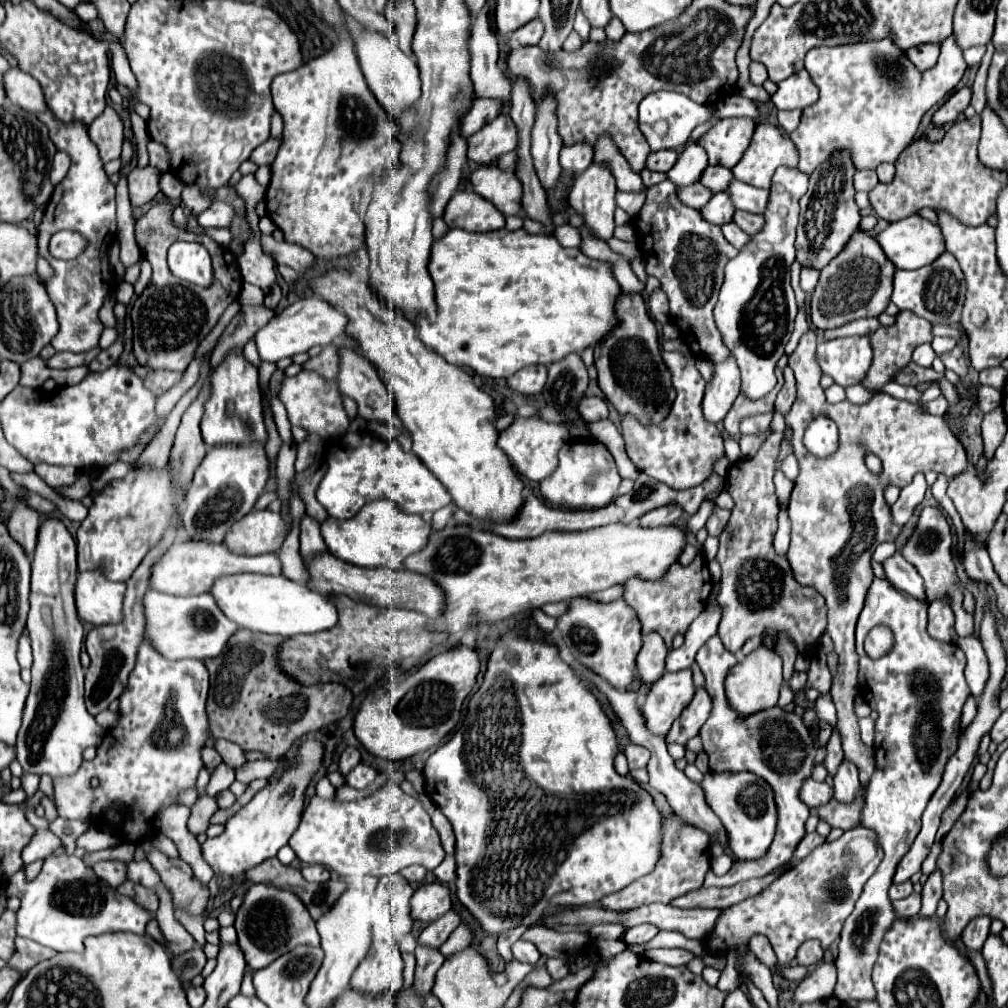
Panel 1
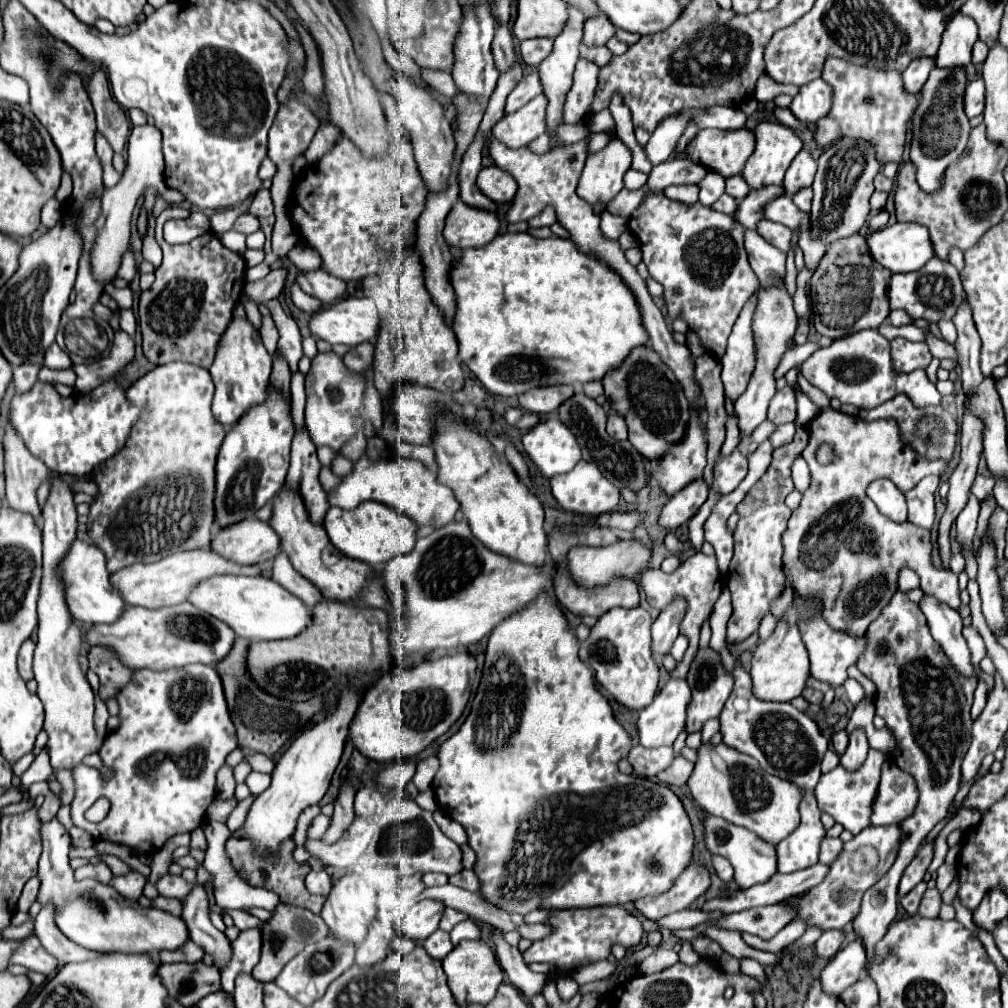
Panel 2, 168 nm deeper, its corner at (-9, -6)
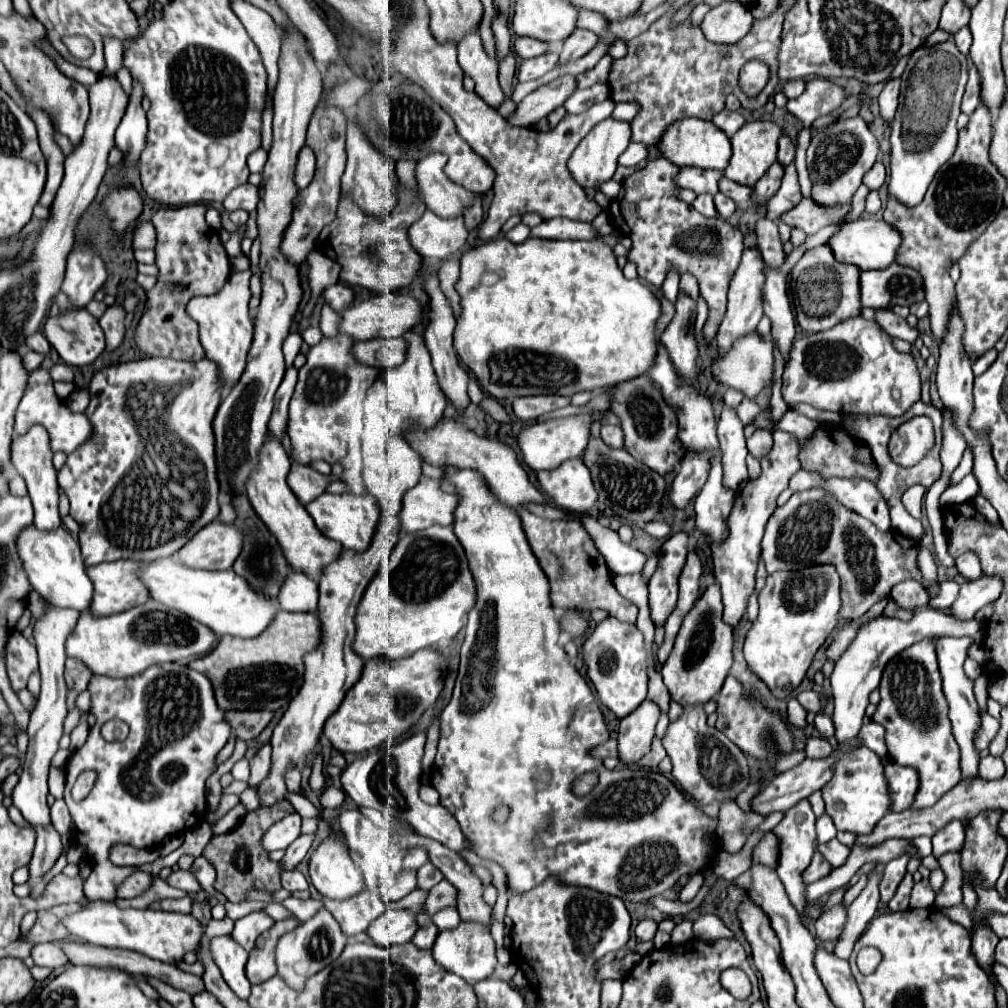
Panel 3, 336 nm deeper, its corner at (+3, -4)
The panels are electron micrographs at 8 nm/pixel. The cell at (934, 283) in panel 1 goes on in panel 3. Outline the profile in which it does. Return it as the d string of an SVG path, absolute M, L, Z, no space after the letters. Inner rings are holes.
M900 263L884 271L862 271L860 275L862 305L872 309L894 307L894 305L914 305L924 301L924 279L922 275Z

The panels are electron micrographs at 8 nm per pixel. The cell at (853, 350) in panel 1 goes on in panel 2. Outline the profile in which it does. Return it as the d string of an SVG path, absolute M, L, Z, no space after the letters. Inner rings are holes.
M878 329L858 331L840 339L834 339L828 347L816 349L802 365L800 373L810 385L818 387L828 399L856 405L858 409L874 409L898 393L908 395L916 407L940 405L942 395L930 383L924 369L910 373L896 373L890 357L890 341L878 333Z

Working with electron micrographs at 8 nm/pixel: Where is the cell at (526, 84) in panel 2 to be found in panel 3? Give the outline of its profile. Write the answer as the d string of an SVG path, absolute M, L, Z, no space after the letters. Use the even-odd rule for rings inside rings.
M546 53L546 55L534 57L534 59L522 61L522 65L520 65L522 71L518 69L518 81L526 83L526 81L542 77L544 73L548 73L556 65L556 61L558 61L558 53Z

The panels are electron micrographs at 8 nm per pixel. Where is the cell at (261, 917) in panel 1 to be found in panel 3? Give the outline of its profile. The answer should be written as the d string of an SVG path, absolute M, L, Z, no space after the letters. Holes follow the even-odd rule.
M288 917L282 921L276 921L268 931L264 931L256 939L256 947L250 951L248 963L246 963L246 977L250 983L262 983L276 975L276 943L282 935L294 931L300 925L300 919Z

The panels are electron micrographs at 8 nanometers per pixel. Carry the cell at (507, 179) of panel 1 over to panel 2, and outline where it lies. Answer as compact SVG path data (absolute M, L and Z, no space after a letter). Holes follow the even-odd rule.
M496 165L482 167L478 181L480 181L480 191L486 197L490 197L494 203L512 201L512 197L516 195L516 189L518 189L514 177Z

